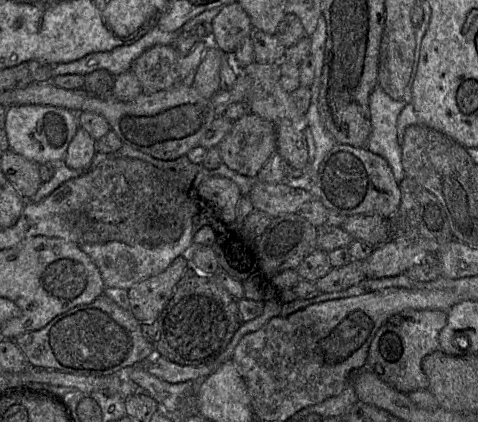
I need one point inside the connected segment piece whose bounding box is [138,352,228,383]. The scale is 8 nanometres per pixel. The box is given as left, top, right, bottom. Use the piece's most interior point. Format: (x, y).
(168, 371)

